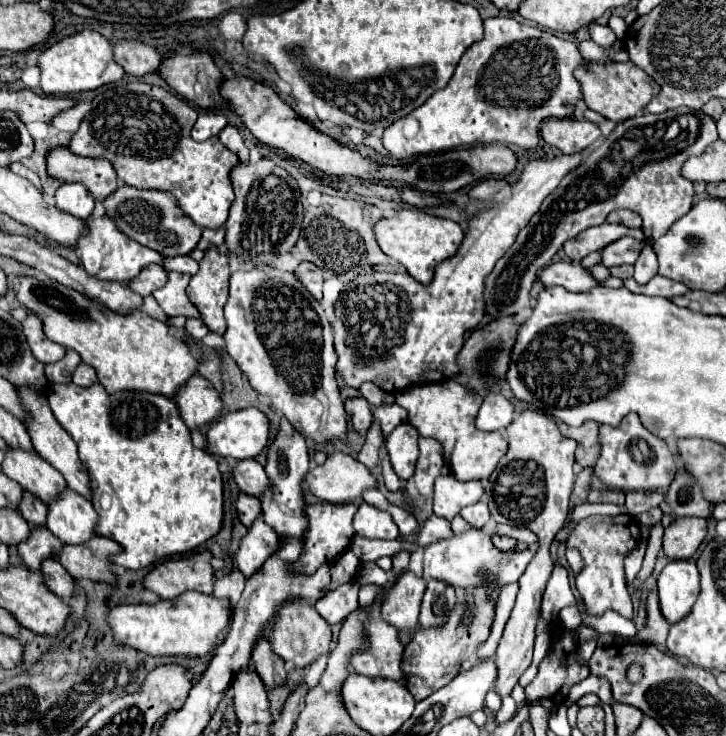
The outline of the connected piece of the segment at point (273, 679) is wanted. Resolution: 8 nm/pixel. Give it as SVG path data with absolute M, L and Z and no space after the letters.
M261 638L253 650L253 666L267 688L277 688L287 682L285 662L271 650L265 638Z

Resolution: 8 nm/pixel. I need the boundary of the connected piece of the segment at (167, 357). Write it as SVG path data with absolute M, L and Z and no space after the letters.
M33 276L21 278L17 298L43 320L43 330L49 340L67 350L75 350L85 364L95 368L99 382L111 394L119 390L143 390L173 398L197 374L199 360L191 354L185 340L175 338L165 322L151 318L143 310L119 314L73 288Z

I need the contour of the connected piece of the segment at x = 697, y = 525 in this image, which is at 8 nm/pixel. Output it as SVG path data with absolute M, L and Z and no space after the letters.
M675 518L663 534L663 552L671 560L689 560L707 536L705 518Z

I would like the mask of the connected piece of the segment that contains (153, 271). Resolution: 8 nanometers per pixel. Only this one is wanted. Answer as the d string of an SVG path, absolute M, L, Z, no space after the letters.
M151 264L151 266L145 266L141 274L133 278L133 282L129 282L129 288L141 296L149 296L153 294L153 290L163 288L165 284L167 284L167 272L163 270L163 266Z

